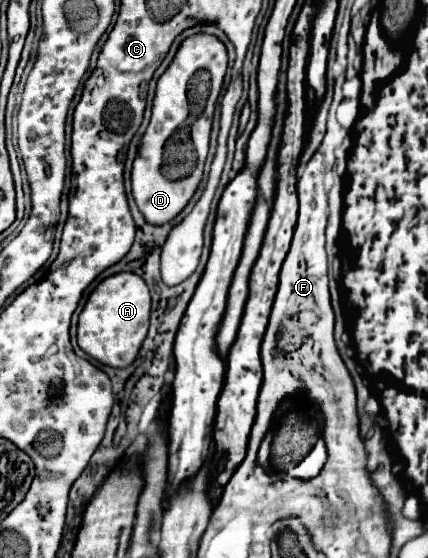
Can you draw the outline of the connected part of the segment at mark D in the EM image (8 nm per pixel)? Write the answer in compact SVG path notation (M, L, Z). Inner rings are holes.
M193 35L193 37L187 37L181 43L173 63L169 65L169 69L157 81L151 123L149 123L149 127L147 127L143 139L141 139L139 153L137 153L137 159L133 163L133 177L131 177L133 179L133 199L139 207L139 211L143 213L143 217L149 219L151 225L165 225L165 223L173 221L185 209L185 205L189 203L189 199L193 197L193 193L197 191L197 187L201 183L203 165L205 165L205 159L207 159L207 153L209 153L213 109L215 109L217 97L221 93L221 87L223 87L225 69L227 69L227 49L225 49L225 45L213 35ZM199 69L207 69L211 73L211 95L209 95L205 113L191 127L191 137L193 137L193 143L195 143L195 149L197 149L197 169L193 169L193 173L185 179L171 181L171 179L165 179L161 174L163 145L169 139L169 133L173 133L173 129L177 129L177 125L181 125L181 121L185 121L187 115L189 115L187 81Z

